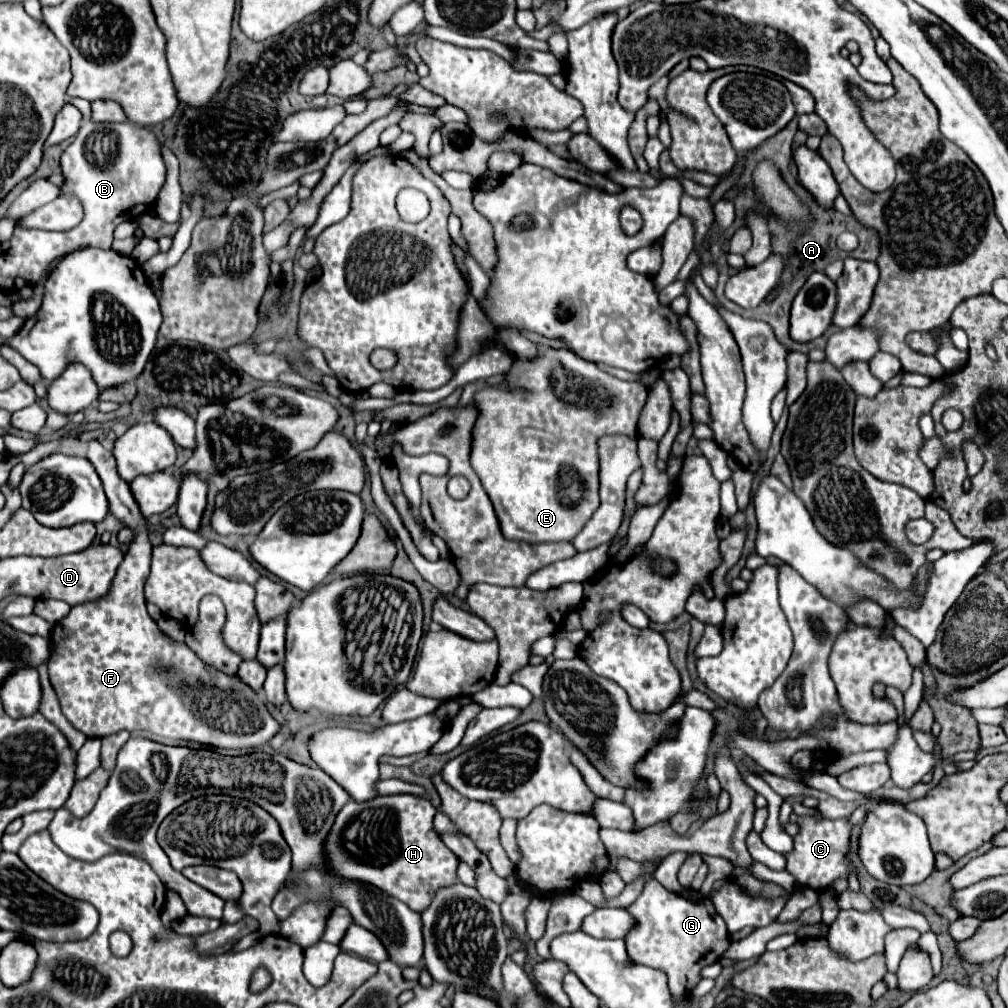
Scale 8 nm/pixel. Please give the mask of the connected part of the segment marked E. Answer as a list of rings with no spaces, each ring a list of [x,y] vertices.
[[[548,350],[530,362],[516,360],[508,372],[508,382],[512,386],[524,388],[526,392],[490,388],[476,394],[474,402],[480,410],[480,416],[472,432],[472,468],[490,496],[502,534],[508,540],[528,544],[572,542],[600,506],[596,440],[604,434],[628,434],[630,438],[636,438],[638,414],[646,402],[648,390],[640,382],[620,380],[568,350]]]

